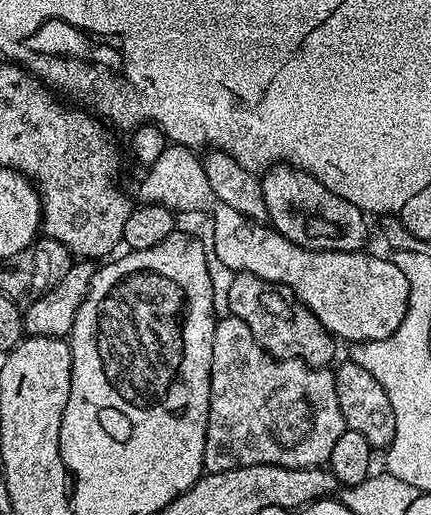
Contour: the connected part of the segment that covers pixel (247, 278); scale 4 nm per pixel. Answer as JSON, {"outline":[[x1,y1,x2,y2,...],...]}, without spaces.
{"outline":[[240,271,232,277,232,286,228,289,228,305,230,314,244,321,258,338,258,344,274,358,299,359,310,367,325,368,335,362,335,337,297,298,290,287,270,283,250,272]]}

